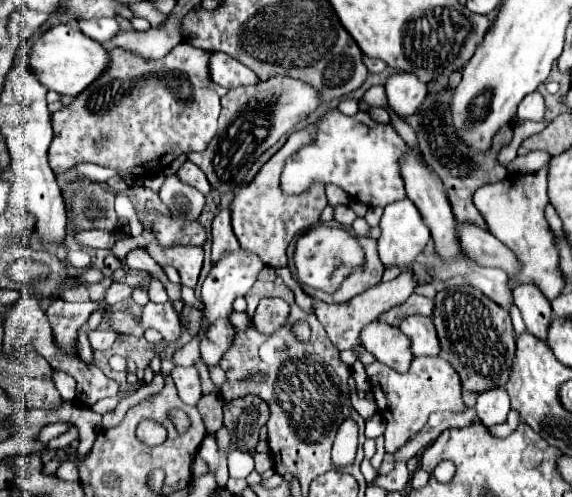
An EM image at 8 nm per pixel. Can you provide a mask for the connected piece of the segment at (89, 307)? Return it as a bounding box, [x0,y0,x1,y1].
[46,302,98,354]

